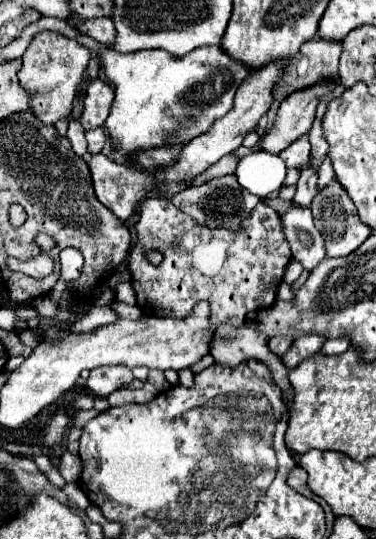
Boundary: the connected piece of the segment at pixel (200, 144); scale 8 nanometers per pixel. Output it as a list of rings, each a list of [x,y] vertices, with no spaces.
[[[287,60],[269,62],[267,66],[261,66],[259,70],[255,70],[255,72],[237,88],[235,100],[233,100],[233,108],[231,108],[223,118],[215,120],[213,126],[211,126],[205,134],[193,138],[193,140],[183,148],[181,158],[179,158],[179,162],[177,162],[173,168],[165,168],[165,170],[157,170],[157,172],[155,172],[155,176],[157,176],[159,180],[163,180],[163,184],[165,184],[165,186],[159,190],[159,194],[163,194],[165,198],[173,198],[177,192],[183,190],[183,186],[187,186],[185,180],[195,178],[197,174],[201,174],[203,170],[207,170],[209,166],[213,166],[217,160],[221,160],[223,156],[231,154],[233,150],[237,150],[237,148],[241,146],[245,134],[247,134],[249,130],[253,130],[253,128],[257,126],[259,118],[271,108],[271,104],[273,104],[273,88],[281,82],[281,76],[283,76],[285,66],[287,66]]]

